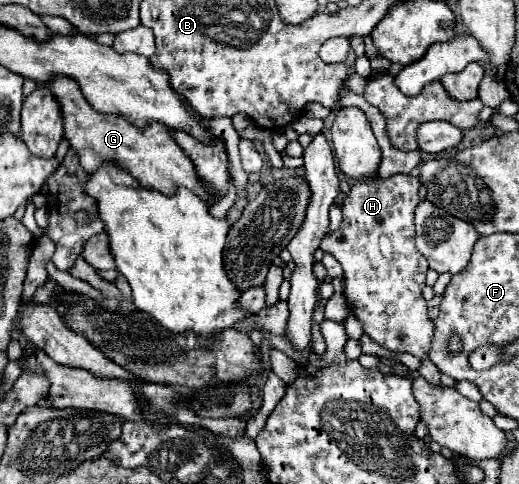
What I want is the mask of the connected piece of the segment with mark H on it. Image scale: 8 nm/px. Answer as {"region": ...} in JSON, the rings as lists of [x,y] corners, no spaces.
{"region":[[[408,174],[390,176],[386,180],[358,180],[350,194],[346,196],[342,208],[342,224],[340,228],[322,238],[320,250],[330,252],[344,270],[344,298],[348,302],[350,312],[362,322],[364,332],[382,348],[396,354],[412,354],[420,360],[430,356],[430,346],[436,334],[436,324],[428,316],[428,304],[422,296],[422,288],[426,286],[426,270],[428,264],[424,256],[416,250],[414,244],[414,208],[420,202],[418,196],[418,178]]]}

